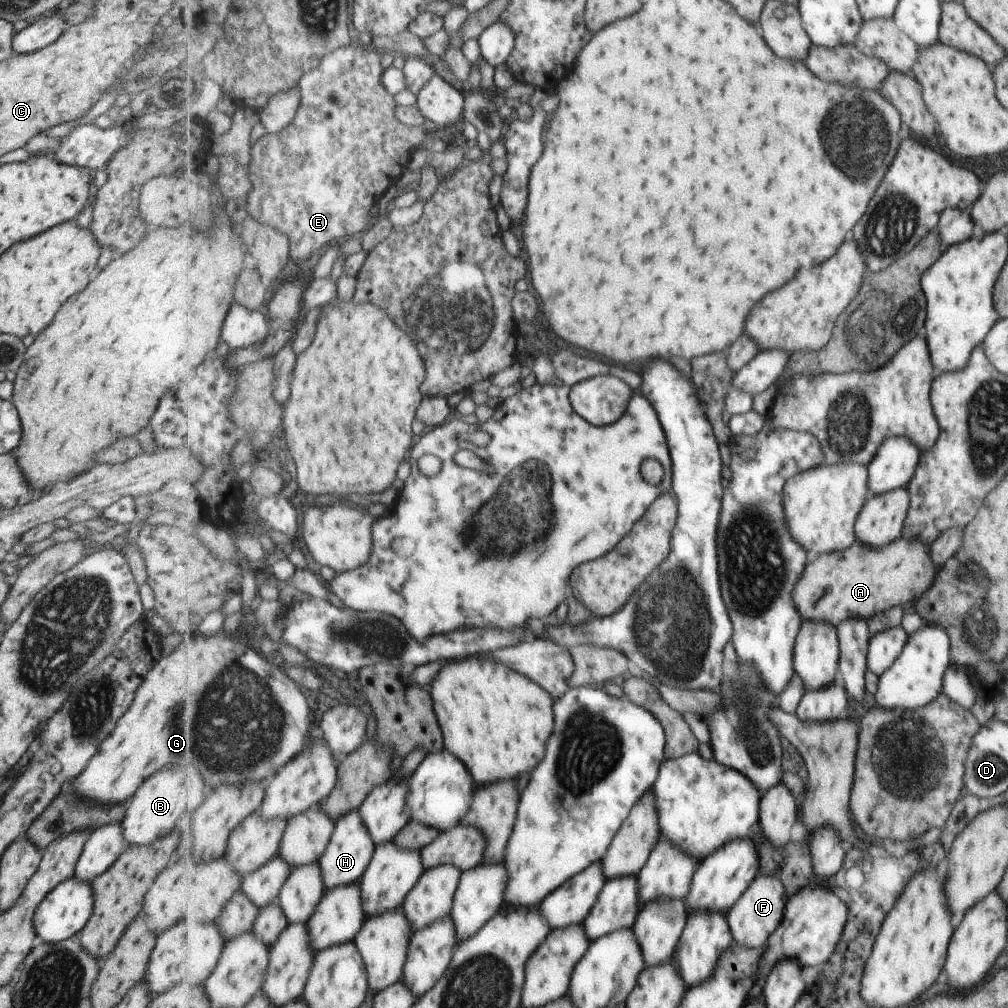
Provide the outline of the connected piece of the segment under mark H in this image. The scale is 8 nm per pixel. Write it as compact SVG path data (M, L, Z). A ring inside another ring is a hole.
M360 808L344 814L337 820L331 842L328 844L325 854L319 860L326 890L361 882L374 858L375 849L375 841L369 829L365 826Z

